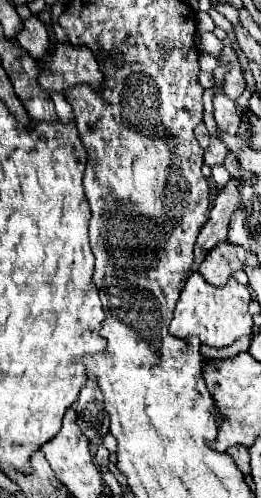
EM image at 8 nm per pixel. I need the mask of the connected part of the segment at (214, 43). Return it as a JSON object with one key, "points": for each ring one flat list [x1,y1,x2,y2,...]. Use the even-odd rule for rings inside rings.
{"points":[[206,32,200,35,200,43,198,48,202,52,212,54,213,56,220,56,224,45,213,32]]}

